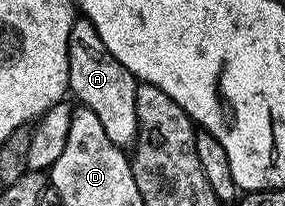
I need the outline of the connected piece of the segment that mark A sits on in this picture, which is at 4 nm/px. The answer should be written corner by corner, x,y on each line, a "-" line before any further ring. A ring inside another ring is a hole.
77,19
68,36
68,87
71,96
76,96
83,108
94,111
102,123
102,131
106,131
106,139
119,147
128,147
136,139
136,86
135,75
126,71
114,55
106,51
102,39
98,39
98,31
88,21

